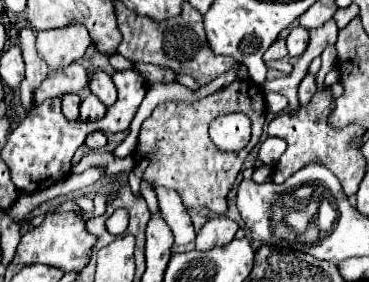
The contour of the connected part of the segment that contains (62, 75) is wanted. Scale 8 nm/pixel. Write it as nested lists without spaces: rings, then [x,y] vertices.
[[[71,63],[63,71],[49,71],[47,79],[33,91],[35,105],[49,97],[61,97],[65,93],[83,93],[87,89],[87,69],[81,63]]]

